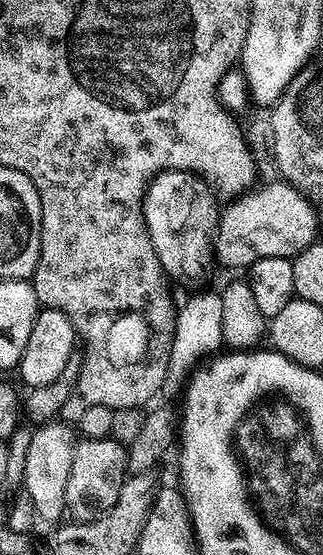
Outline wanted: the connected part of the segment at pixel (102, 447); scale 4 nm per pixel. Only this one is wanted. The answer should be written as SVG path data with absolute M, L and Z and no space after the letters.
M110 437L106 439L80 438L75 444L73 469L69 469L69 481L65 485L67 511L75 521L96 519L104 515L117 501L123 488L123 480L128 478L127 449L124 444Z

